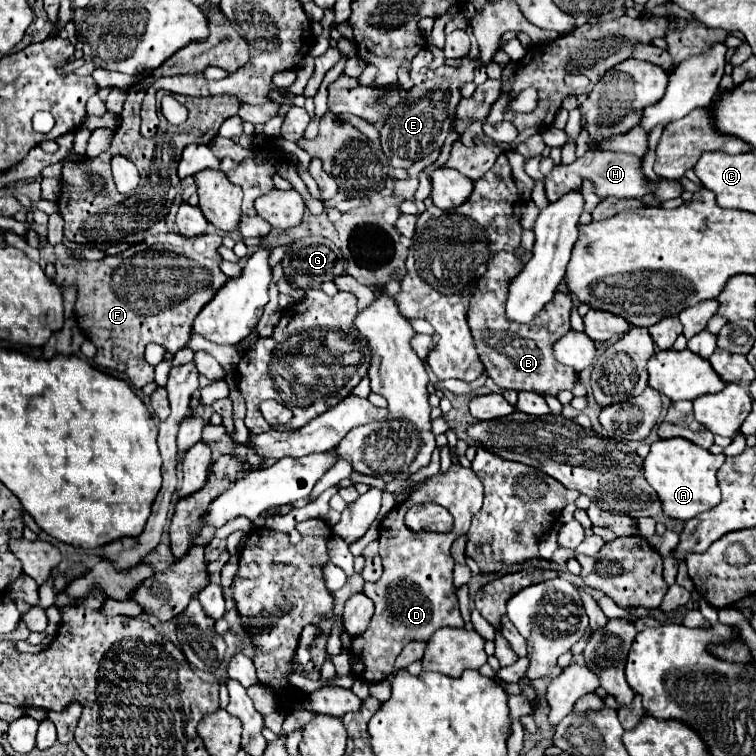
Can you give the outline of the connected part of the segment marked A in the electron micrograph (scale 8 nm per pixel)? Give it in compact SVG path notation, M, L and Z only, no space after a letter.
M673 437L673 439L659 439L651 445L643 469L645 469L645 479L663 501L665 515L675 517L679 521L687 521L715 507L721 501L715 473L723 465L723 461L725 461L723 453L713 455L707 449L701 449L683 437Z

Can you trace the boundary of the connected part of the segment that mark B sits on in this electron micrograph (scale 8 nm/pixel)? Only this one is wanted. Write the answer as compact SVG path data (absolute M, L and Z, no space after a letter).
M497 253L489 265L487 273L477 283L477 291L471 299L469 307L469 327L479 351L479 357L489 373L489 377L501 389L515 389L515 391L535 391L539 395L557 395L563 389L573 389L579 381L579 375L571 369L561 365L553 357L551 345L563 337L571 325L571 297L567 293L555 293L553 301L547 303L545 309L537 313L531 325L519 325L505 319L505 299L507 299L507 285L509 281L521 271L519 257L511 253Z

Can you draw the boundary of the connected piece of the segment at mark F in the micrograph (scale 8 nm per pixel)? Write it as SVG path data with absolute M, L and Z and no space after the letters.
M167 233L149 235L145 241L101 261L57 261L53 281L61 287L77 287L75 317L85 337L97 347L93 361L125 373L137 389L151 383L155 367L145 361L145 347L159 343L167 353L187 347L195 315L227 281L219 269L219 245L219 235L183 237Z

